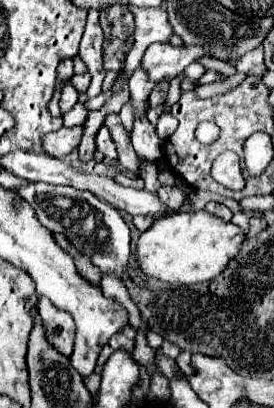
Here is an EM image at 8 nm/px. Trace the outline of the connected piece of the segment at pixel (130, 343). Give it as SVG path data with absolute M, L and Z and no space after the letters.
M127 326L127 328L121 330L119 334L115 334L115 336L107 342L107 346L103 348L103 352L101 352L99 360L97 360L97 366L103 366L103 364L107 362L107 358L109 358L115 350L123 350L123 352L127 352L127 354L133 354L133 350L135 350L135 336L137 336L137 332L135 332L131 326Z

